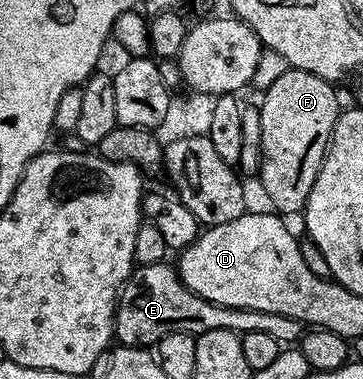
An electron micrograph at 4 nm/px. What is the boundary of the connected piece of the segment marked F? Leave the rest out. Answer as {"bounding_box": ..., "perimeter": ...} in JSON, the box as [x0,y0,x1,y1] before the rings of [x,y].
{"bounding_box":[257,67,341,214],"perimeter":[[[288,67],[287,72],[262,93],[263,104],[260,103],[258,109],[263,157],[257,180],[263,183],[263,192],[271,199],[270,207],[276,213],[299,214],[306,209],[341,111],[335,88],[332,81],[317,78],[317,74]]]}

